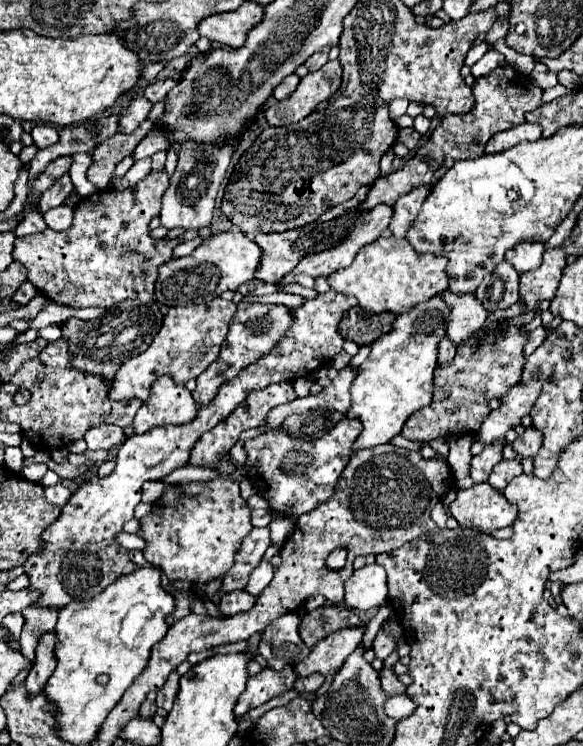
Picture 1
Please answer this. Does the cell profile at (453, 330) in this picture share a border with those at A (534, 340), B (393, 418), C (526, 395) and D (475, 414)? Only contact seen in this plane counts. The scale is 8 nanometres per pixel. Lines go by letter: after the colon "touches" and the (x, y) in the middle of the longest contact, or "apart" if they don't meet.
A: apart
B: touches (448, 315)
C: apart
D: touches (469, 336)

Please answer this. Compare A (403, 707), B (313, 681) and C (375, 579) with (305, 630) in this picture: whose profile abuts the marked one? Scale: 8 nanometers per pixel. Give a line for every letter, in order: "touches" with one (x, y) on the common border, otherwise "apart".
A: apart
B: apart
C: touches (348, 607)

